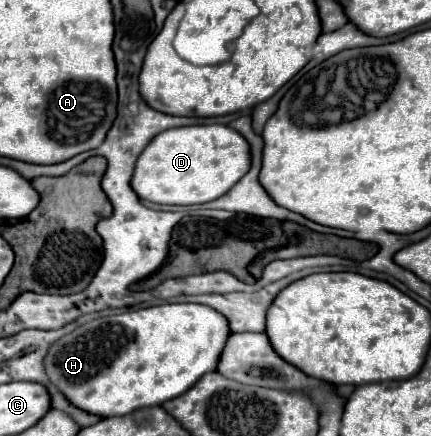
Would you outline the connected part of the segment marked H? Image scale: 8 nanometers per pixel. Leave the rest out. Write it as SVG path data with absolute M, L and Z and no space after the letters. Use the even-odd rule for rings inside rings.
M165 303L139 311L126 311L121 315L99 317L77 327L49 347L43 365L49 381L77 409L99 417L127 415L135 409L155 407L175 399L195 385L195 381L207 371L215 371L223 339L227 339L229 333L231 331L227 329L227 323L223 323L223 315L215 315L209 307L195 303Z

